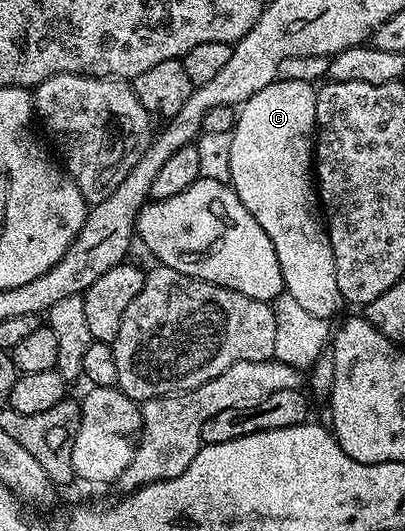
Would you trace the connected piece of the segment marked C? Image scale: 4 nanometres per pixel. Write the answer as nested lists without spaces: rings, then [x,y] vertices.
[[[277,80],[268,87],[264,87],[264,91],[256,91],[256,95],[252,95],[252,99],[248,99],[237,110],[234,119],[234,132],[230,134],[230,138],[232,139],[232,175],[229,184],[232,186],[234,194],[240,199],[240,203],[244,203],[244,207],[248,207],[248,211],[252,211],[256,223],[260,223],[260,227],[264,227],[268,239],[272,239],[272,247],[276,247],[276,259],[280,259],[280,271],[284,275],[285,292],[290,293],[292,299],[296,299],[296,303],[300,303],[300,307],[304,307],[311,315],[327,319],[333,318],[333,313],[337,311],[338,305],[343,304],[343,299],[340,295],[340,287],[336,287],[336,263],[330,246],[330,235],[326,232],[326,226],[320,216],[320,198],[316,192],[316,177],[312,172],[316,144],[315,86],[308,82]]]

